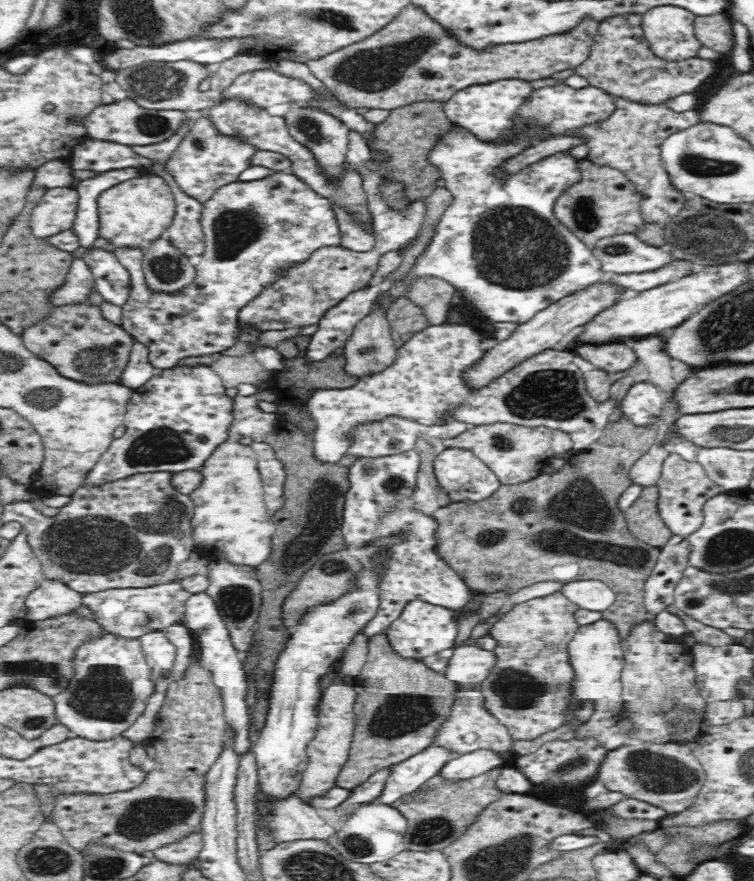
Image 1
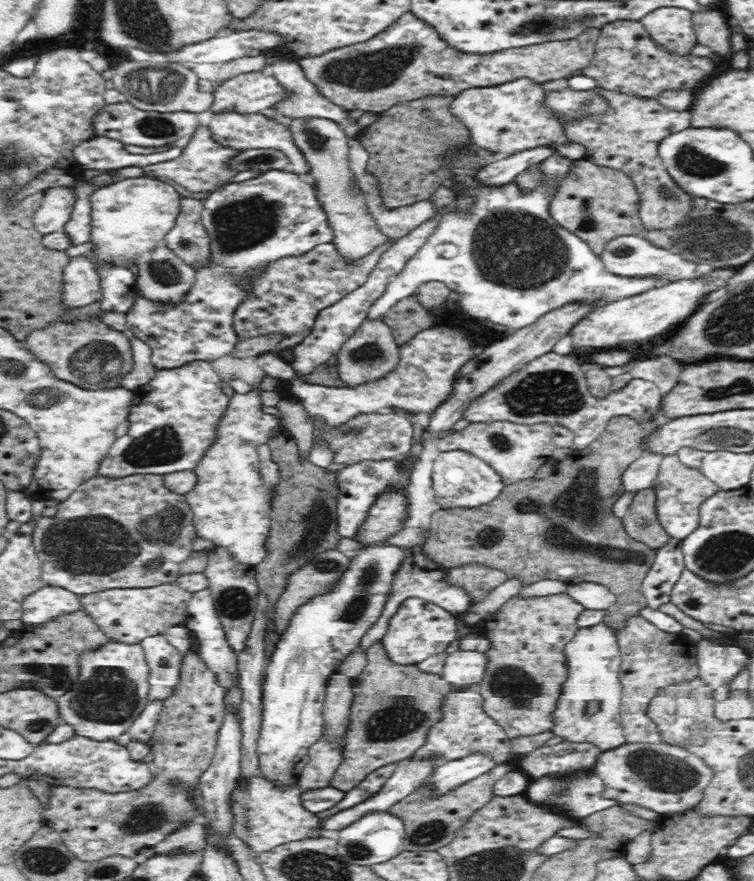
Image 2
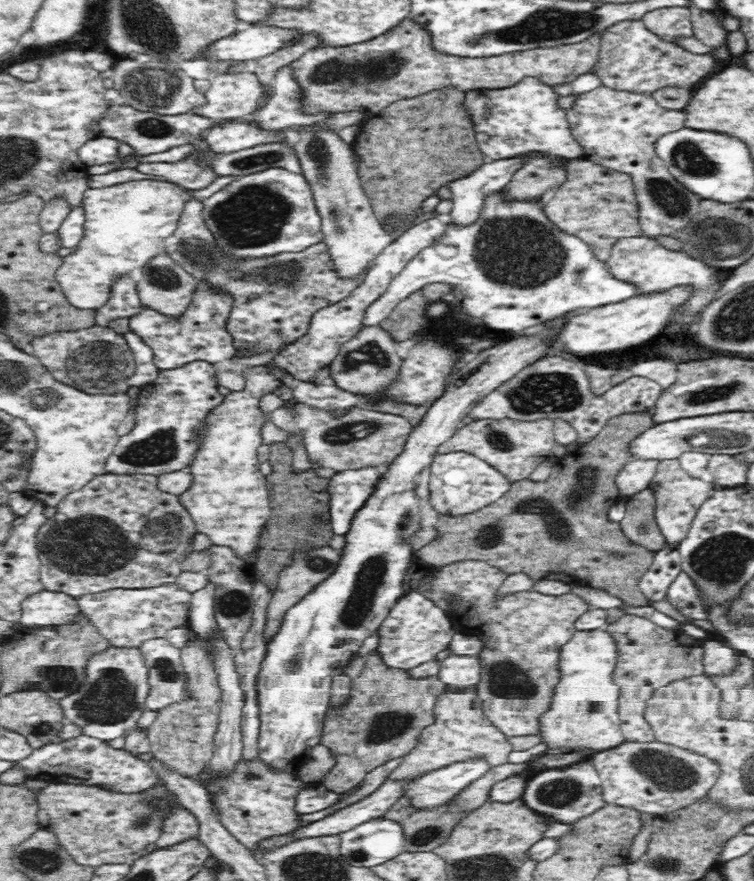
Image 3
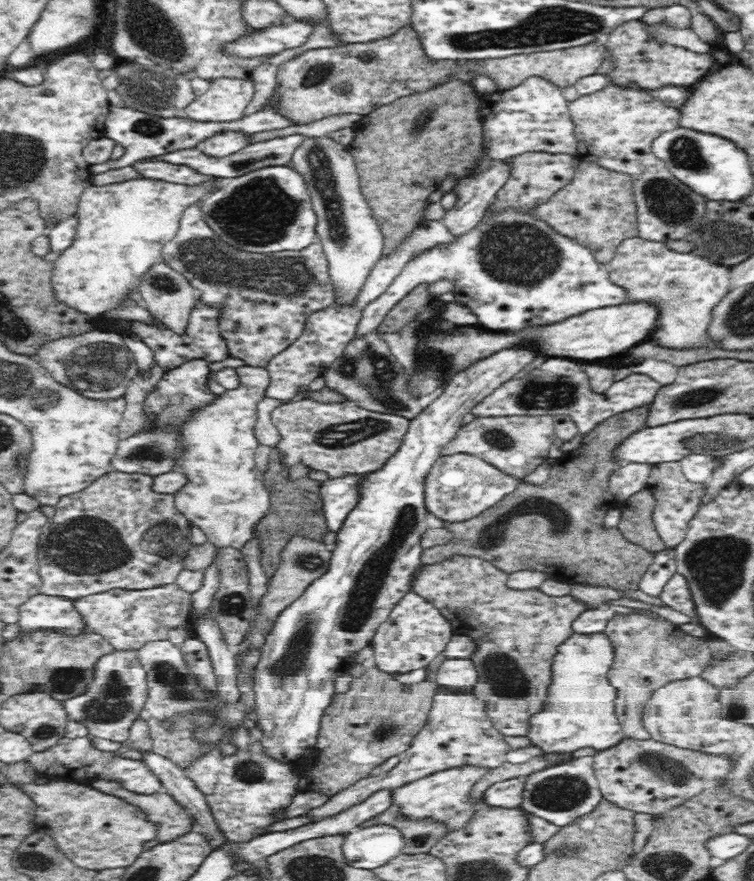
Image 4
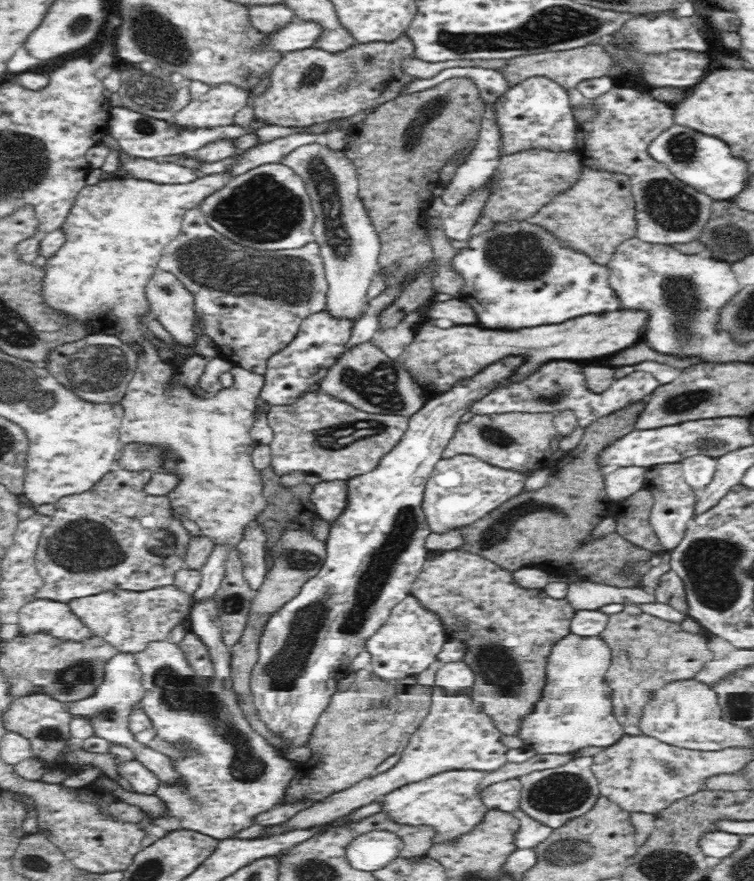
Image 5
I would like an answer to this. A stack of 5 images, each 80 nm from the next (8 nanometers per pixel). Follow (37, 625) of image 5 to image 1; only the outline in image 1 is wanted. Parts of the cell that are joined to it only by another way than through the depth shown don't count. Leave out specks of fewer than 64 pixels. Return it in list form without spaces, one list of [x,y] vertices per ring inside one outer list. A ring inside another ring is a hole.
[[[44,579],[26,597],[25,622],[43,621],[58,615],[66,615],[80,608],[83,594],[72,590],[59,580]]]

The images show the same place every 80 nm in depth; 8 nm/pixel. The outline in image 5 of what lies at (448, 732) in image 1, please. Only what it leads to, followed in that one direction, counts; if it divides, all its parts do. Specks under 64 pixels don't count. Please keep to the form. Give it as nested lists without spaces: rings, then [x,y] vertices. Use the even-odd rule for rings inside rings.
[[[435,689],[431,696],[428,714],[410,737],[406,749],[401,753],[402,758],[393,768],[383,774],[374,774],[346,790],[332,794],[325,800],[316,801],[316,804],[298,812],[296,816],[290,817],[290,820],[274,825],[267,835],[272,836],[272,834],[288,832],[288,830],[329,824],[340,817],[350,815],[358,808],[366,807],[373,801],[382,799],[396,788],[425,780],[440,772],[476,770],[487,774],[491,771],[498,771],[498,768],[502,768],[502,764],[507,763],[508,752],[506,745],[500,740],[502,740],[502,734],[496,728],[493,718],[483,711],[479,698],[463,694],[450,695]]]

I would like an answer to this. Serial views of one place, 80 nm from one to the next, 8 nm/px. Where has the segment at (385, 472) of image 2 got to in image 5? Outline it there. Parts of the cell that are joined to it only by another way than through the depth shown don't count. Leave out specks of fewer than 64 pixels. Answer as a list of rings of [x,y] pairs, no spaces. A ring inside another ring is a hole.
[[[347,480],[321,481],[313,486],[311,501],[318,517],[329,523],[346,508],[346,496]]]

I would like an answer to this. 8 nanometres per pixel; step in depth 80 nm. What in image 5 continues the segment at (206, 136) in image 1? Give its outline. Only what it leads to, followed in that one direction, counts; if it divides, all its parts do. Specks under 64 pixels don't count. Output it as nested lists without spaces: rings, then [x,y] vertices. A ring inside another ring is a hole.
[[[121,148],[120,154],[120,168],[128,170],[134,179],[150,180],[158,184],[186,184],[200,177],[198,172],[185,165],[174,162],[160,163],[142,157],[126,157]]]

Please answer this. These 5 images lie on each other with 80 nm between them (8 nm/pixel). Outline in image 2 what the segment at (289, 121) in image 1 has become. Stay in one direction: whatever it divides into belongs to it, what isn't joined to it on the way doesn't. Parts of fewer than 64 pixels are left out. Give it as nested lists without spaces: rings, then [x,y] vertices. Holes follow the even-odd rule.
[[[306,116],[291,118],[289,130],[296,147],[307,160],[318,200],[327,214],[327,224],[332,230],[332,242],[340,257],[348,264],[374,253],[388,237],[377,227],[377,221],[365,201],[365,193],[356,183],[349,165],[349,137],[344,127],[329,118]]]

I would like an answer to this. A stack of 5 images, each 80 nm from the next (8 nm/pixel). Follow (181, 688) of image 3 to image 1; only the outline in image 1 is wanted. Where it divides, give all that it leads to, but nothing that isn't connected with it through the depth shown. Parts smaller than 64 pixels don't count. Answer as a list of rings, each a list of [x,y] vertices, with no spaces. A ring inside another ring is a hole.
[[[156,630],[143,634],[139,641],[146,662],[151,666],[151,679],[158,680],[160,676],[168,677],[174,667],[176,647],[168,640],[165,631]]]

